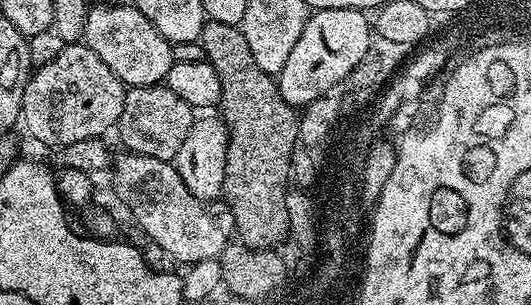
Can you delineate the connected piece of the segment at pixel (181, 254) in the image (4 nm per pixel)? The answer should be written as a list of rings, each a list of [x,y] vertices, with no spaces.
[[[123,151],[122,157],[115,159],[112,164],[114,172],[114,188],[118,191],[118,196],[130,207],[130,212],[134,215],[136,223],[142,227],[142,232],[159,248],[162,252],[167,252],[174,260],[179,260],[183,266],[191,266],[205,259],[217,260],[221,257],[222,251],[226,249],[228,243],[227,233],[222,233],[222,228],[210,217],[210,212],[205,203],[197,200],[184,186],[184,178],[180,178],[178,171],[174,169],[173,163],[160,158],[148,158],[147,156],[137,156],[135,152]]]

